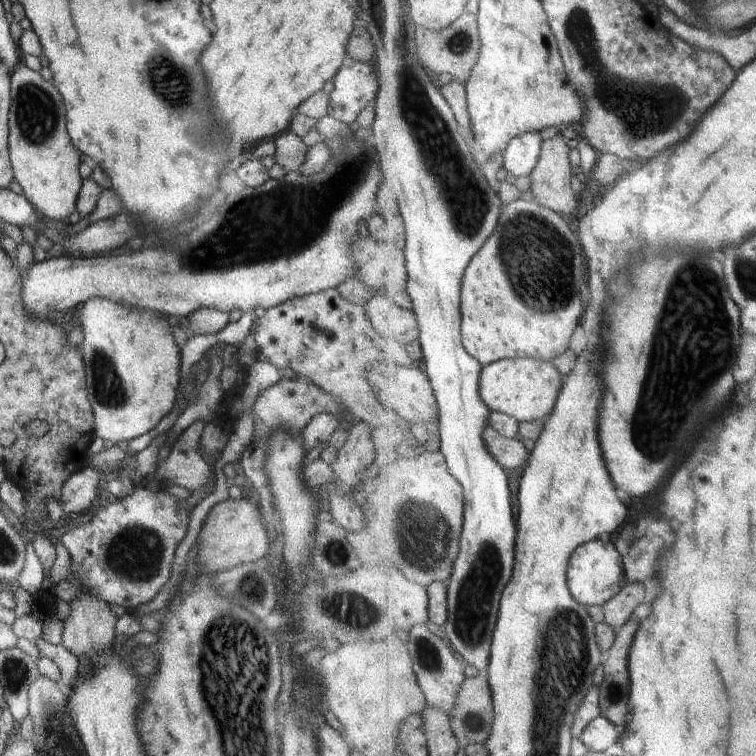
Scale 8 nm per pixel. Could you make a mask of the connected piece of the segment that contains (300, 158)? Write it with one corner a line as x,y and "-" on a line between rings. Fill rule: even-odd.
288,130
273,142
276,145
276,153
273,156
275,164
280,165
284,171
298,171
304,164
309,149
302,138

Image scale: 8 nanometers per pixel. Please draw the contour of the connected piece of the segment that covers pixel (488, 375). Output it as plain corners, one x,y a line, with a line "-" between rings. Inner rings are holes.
526,356
487,365
482,374
482,396
493,412
516,416
520,423
549,419
557,408
565,376
550,360

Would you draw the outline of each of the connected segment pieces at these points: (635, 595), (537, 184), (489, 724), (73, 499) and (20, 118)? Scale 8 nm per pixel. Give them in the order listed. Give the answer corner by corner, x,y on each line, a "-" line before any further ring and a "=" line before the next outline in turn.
638,582
629,584
604,606
605,622
614,629
621,631
630,623
630,618
634,616
636,608
646,602
646,586
=
563,132
544,141
543,154
537,171
531,176
535,201
562,214
578,212
578,196
574,192
574,166
570,162
572,148
=
482,673
475,678
468,678
458,698
458,706
452,722
455,736
461,747
466,750
470,744
487,744
492,736
494,722
496,722
496,700
489,677
=
85,467
72,474
66,480
58,497
64,515
82,514
85,510
95,508
100,494
101,474
90,467
=
27,67
14,69
11,74
11,98
8,146
14,179
22,187
23,196
41,216
62,221
76,210
83,182
80,152
72,146
66,132
64,100
39,72

